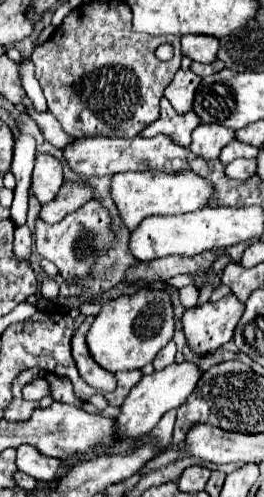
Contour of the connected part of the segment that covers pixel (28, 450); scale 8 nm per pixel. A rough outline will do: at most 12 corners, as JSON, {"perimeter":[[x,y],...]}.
{"perimeter":[[18,447],[18,469],[40,479],[54,481],[58,459]]}

